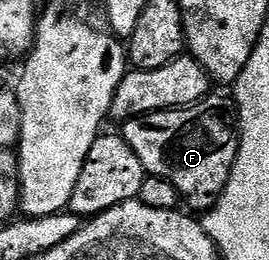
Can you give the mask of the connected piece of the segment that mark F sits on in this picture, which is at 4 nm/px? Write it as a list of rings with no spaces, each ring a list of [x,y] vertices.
[[[217,92],[182,110],[161,110],[139,118],[130,118],[127,122],[121,123],[120,133],[132,148],[132,152],[136,152],[147,175],[168,180],[168,184],[178,189],[181,201],[191,206],[191,211],[205,212],[215,206],[228,184],[240,148],[238,107],[234,105],[233,97],[221,98]]]

